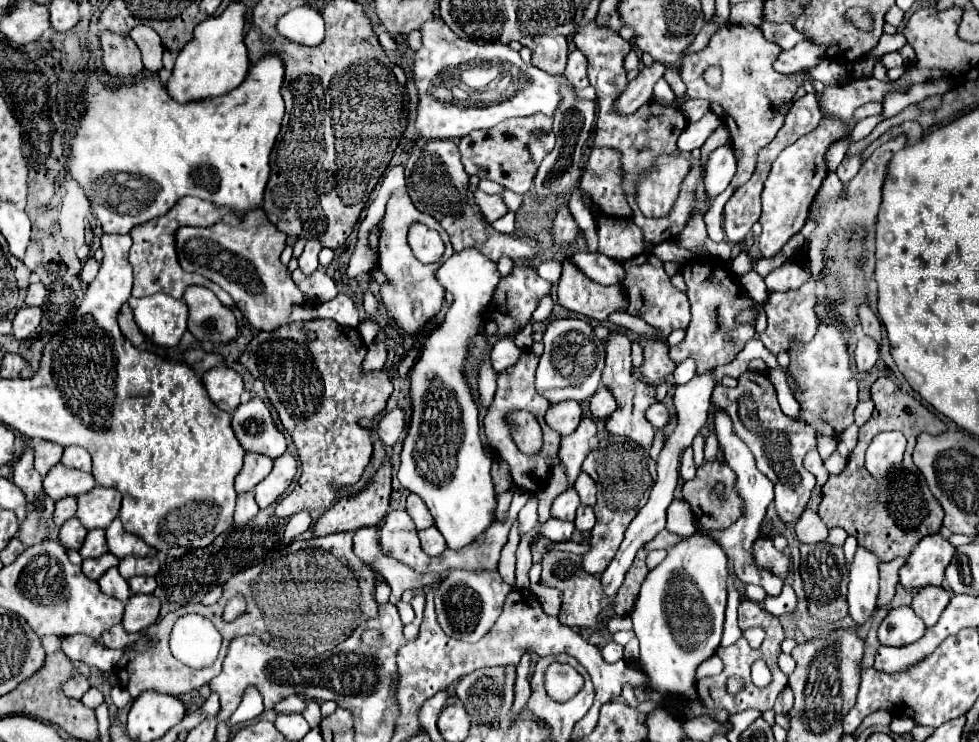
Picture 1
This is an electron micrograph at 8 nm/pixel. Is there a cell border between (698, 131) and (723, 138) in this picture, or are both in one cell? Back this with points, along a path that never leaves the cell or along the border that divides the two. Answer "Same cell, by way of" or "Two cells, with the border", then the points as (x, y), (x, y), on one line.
Two cells, with the border (701, 149), (701, 146), (704, 146), (704, 143), (707, 141), (707, 138), (719, 126), (722, 125)

